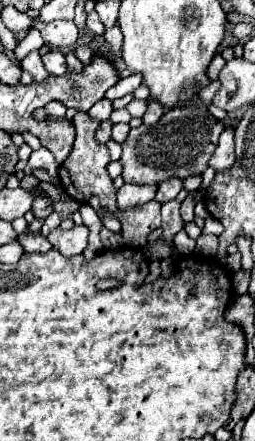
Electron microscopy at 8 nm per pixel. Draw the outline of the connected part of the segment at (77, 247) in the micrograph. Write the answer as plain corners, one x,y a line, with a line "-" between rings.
75,225
67,231
61,231
61,229
53,229
47,237
47,241
57,247
65,257
73,257
73,255
79,255
85,251
87,247
87,235
89,235
89,229
85,225

